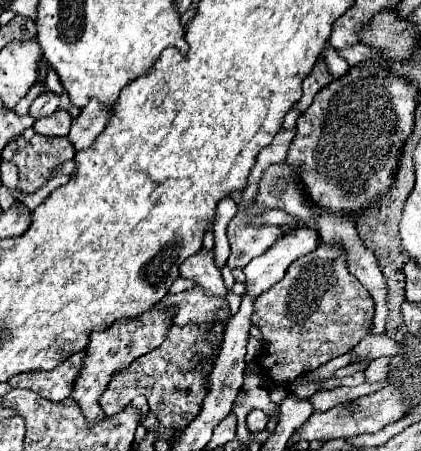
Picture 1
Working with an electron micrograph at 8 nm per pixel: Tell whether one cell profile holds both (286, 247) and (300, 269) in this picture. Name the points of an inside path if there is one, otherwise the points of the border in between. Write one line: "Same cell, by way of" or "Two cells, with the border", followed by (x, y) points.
Two cells, with the border (256, 298), (265, 290), (277, 284), (279, 280), (282, 280), (287, 268), (295, 260), (298, 260), (301, 256), (306, 256), (319, 245)

